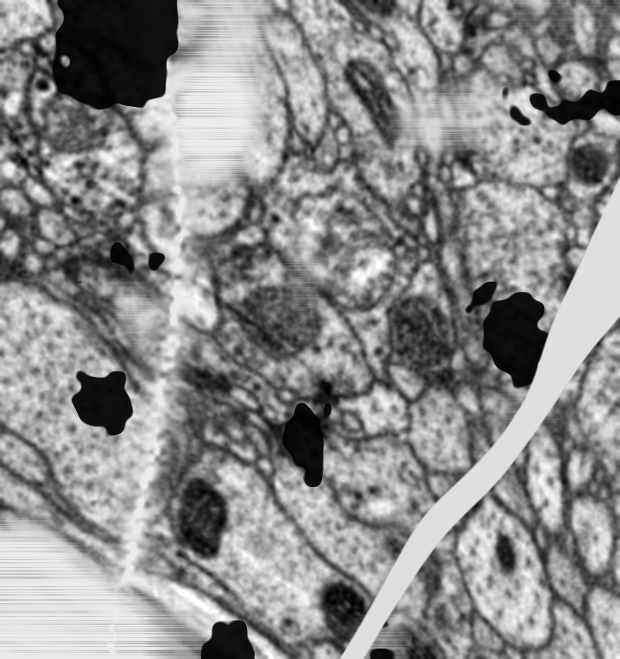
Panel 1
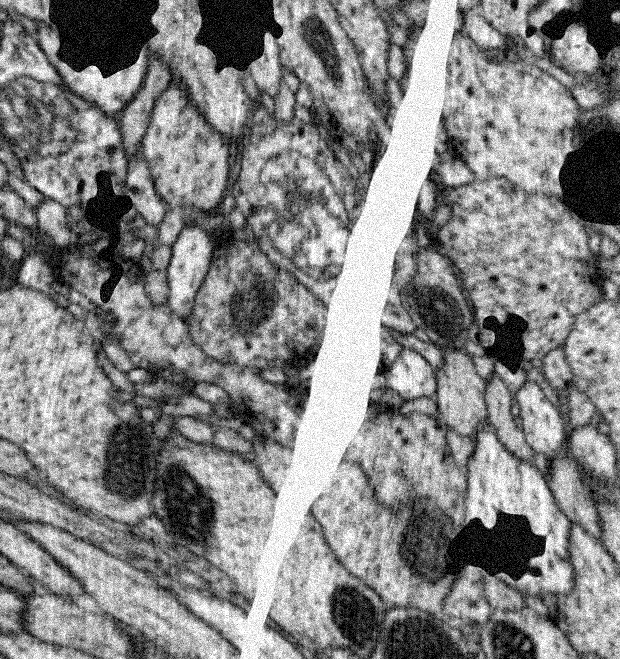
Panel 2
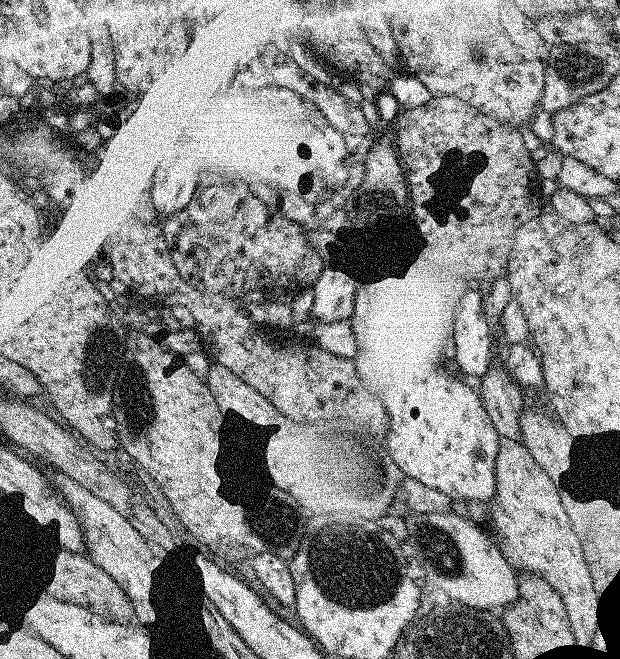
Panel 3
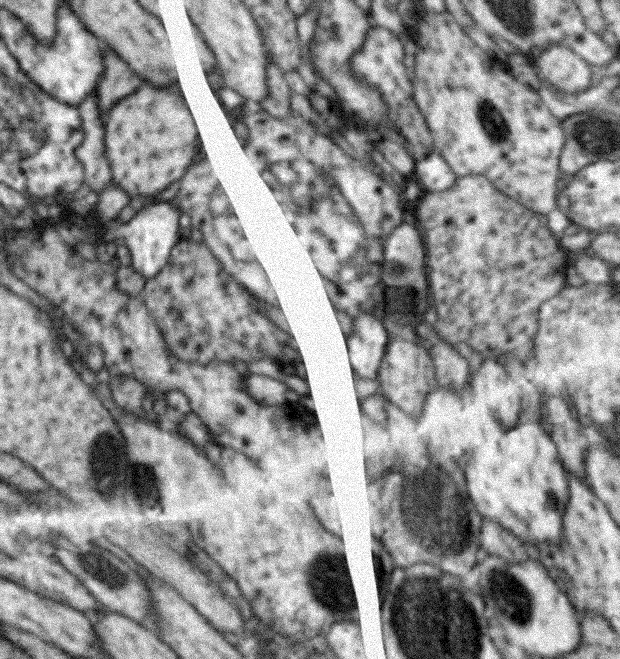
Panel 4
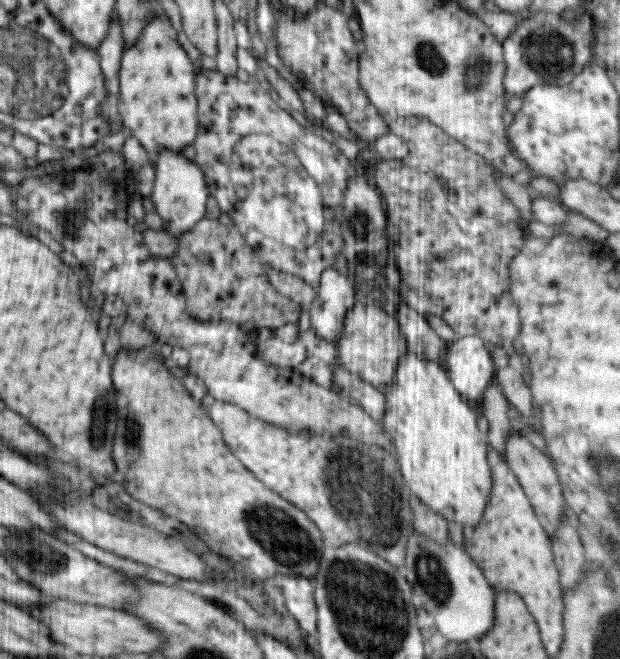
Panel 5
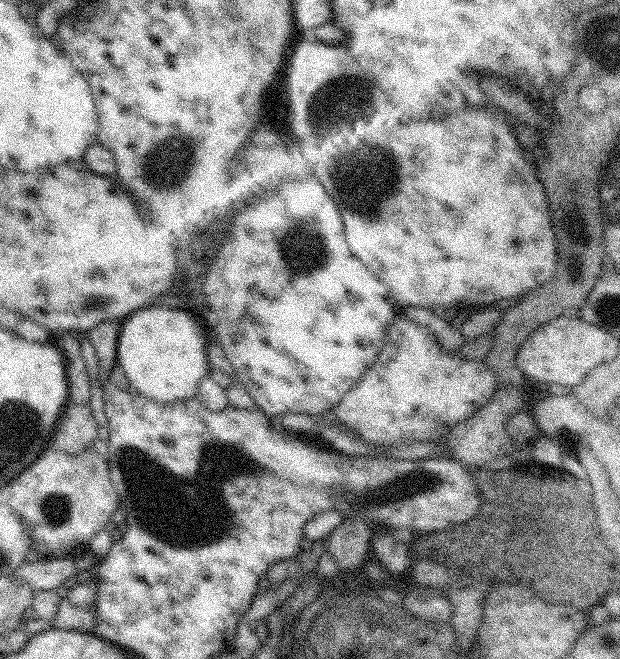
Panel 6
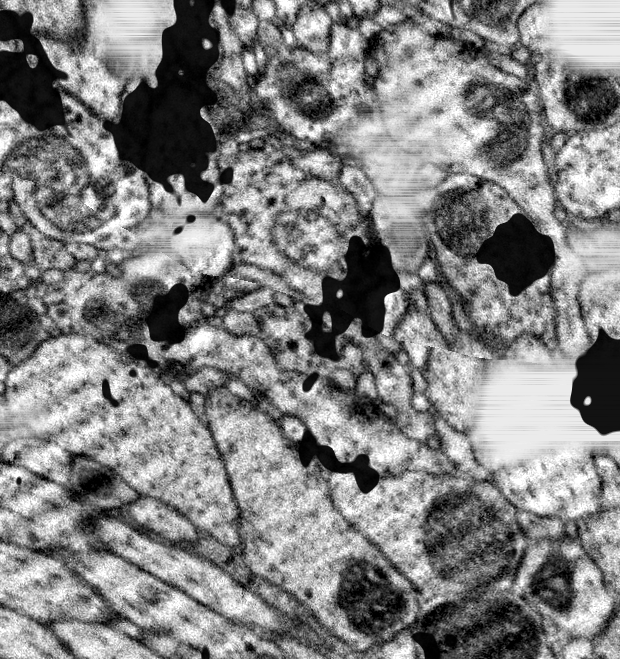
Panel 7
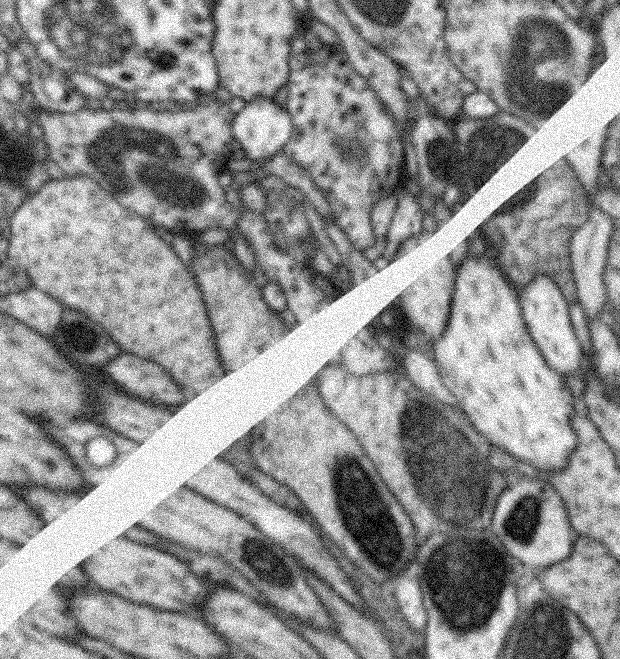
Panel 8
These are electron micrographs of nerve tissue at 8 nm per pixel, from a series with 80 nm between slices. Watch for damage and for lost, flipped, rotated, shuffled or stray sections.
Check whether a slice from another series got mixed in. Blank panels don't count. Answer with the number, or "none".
6

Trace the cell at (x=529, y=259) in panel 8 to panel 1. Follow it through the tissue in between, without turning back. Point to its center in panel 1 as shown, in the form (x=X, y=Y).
(x=513, y=243)

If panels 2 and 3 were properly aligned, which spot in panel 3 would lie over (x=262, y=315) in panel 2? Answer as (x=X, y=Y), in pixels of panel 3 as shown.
(x=244, y=247)

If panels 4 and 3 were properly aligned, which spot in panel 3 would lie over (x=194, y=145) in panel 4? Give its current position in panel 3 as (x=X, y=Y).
(x=188, y=31)

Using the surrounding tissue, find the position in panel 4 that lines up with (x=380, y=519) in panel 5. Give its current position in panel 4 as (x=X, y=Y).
(x=447, y=525)

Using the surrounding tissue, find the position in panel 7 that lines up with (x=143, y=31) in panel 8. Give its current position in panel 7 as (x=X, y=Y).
(x=87, y=163)

